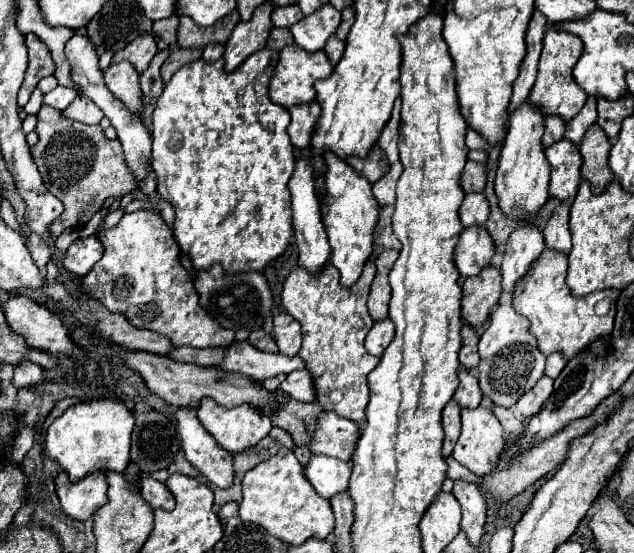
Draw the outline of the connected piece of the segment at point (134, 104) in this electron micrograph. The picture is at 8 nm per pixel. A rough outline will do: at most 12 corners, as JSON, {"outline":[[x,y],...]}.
{"outline":[[128,60],[110,64],[104,82],[130,112],[142,112],[138,72]]}

